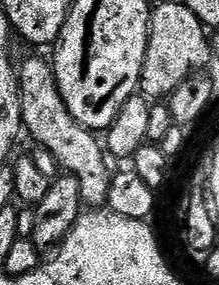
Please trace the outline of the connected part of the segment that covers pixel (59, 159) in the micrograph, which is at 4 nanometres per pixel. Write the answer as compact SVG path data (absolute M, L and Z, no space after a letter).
M33 55L37 56L27 57L17 68L17 89L21 99L21 122L24 131L27 136L29 132L36 147L46 148L51 150L51 154L55 154L55 162L62 173L77 179L79 194L86 205L104 205L109 198L111 167L109 168L110 161L102 141L71 116L63 95L60 94L52 63L46 57L45 60L41 57L44 55Z

